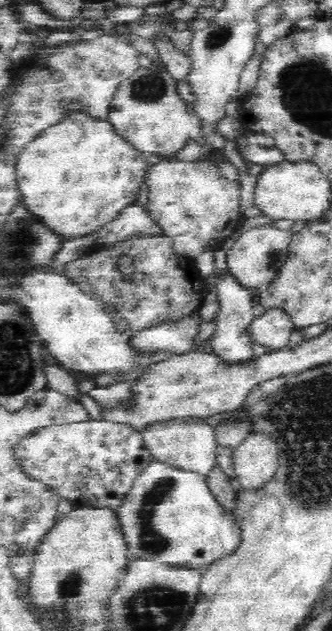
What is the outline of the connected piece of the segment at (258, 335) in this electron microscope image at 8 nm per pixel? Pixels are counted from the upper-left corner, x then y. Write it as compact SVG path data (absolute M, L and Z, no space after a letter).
M279 307L266 308L263 315L255 316L249 325L249 335L253 343L278 350L285 348L289 336L296 328L291 316Z

